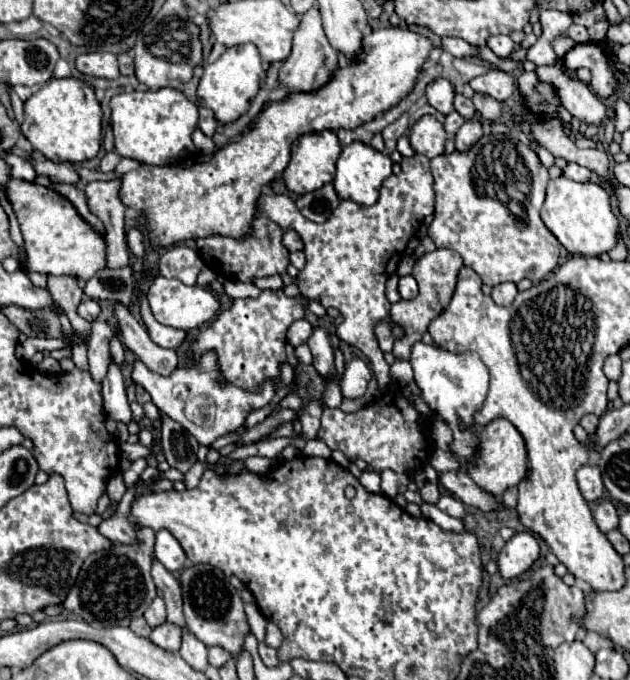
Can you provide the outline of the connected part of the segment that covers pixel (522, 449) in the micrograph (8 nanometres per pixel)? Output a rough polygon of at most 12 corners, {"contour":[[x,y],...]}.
{"contour":[[505,418],[481,432],[481,466],[469,474],[501,496],[527,474],[527,446]]}

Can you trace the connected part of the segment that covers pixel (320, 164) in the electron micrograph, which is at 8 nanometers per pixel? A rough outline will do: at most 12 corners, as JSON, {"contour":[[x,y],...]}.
{"contour":[[333,130],[311,132],[293,142],[283,172],[295,194],[335,178],[341,154]]}

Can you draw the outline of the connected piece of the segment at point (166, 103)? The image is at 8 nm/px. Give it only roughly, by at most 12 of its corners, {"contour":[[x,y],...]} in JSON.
{"contour":[[175,88],[111,98],[115,150],[165,166],[195,152],[199,112]]}

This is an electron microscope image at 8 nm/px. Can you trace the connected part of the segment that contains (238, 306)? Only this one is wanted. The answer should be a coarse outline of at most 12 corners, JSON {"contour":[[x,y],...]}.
{"contour":[[261,290],[221,310],[187,348],[257,392],[287,362],[307,298]]}

